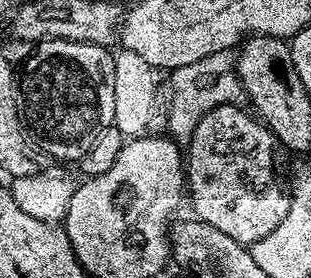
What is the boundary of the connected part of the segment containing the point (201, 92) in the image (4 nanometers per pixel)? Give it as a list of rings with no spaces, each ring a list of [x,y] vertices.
[[[229,52],[213,53],[191,65],[173,70],[170,77],[170,114],[166,117],[169,136],[174,139],[188,139],[196,123],[207,111],[218,105],[233,106],[243,100],[242,85],[235,72],[236,61]]]

